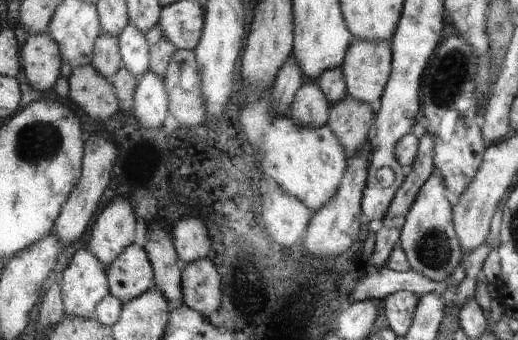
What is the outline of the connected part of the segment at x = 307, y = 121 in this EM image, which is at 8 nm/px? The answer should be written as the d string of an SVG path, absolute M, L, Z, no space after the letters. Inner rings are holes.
M306 78L288 112L303 126L322 127L329 122L330 108L331 103L321 85Z

